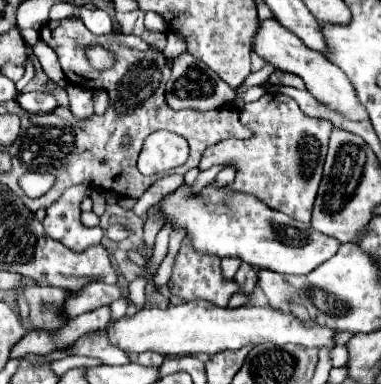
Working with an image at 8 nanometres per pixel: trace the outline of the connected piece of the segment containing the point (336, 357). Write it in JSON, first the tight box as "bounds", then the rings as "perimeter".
{"bounds":[329,346,347,368],"perimeter":[[[335,346],[333,352],[329,354],[329,358],[331,358],[331,366],[333,366],[333,368],[343,366],[343,364],[347,362],[347,348],[343,348],[343,346]]]}

